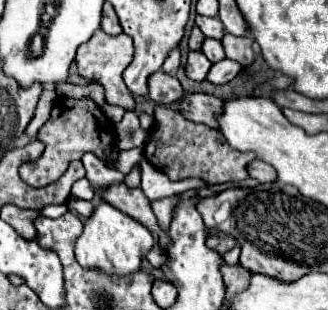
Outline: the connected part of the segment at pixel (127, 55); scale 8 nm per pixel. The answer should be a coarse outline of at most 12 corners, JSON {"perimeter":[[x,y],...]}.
{"perimeter":[[101,29],[77,49],[83,77],[105,87],[107,103],[135,107],[121,73],[133,59],[125,33]]}

